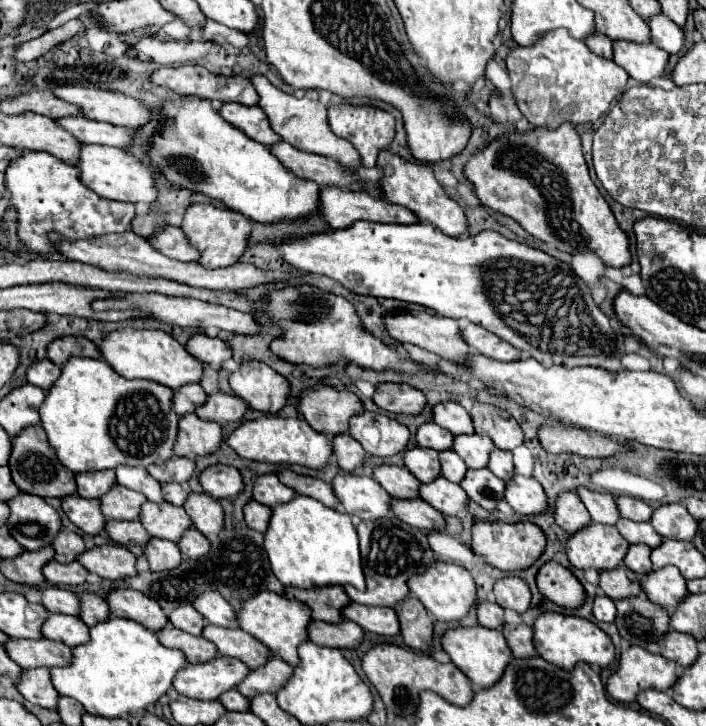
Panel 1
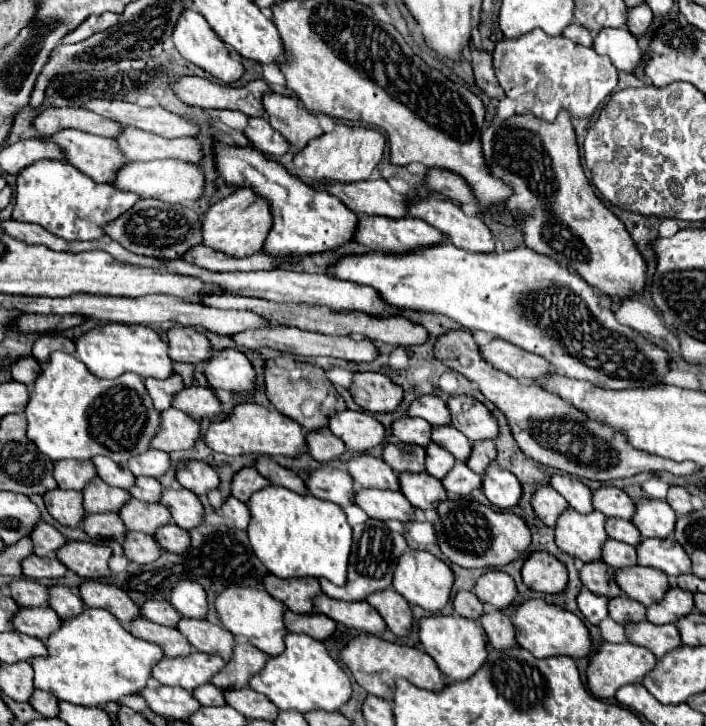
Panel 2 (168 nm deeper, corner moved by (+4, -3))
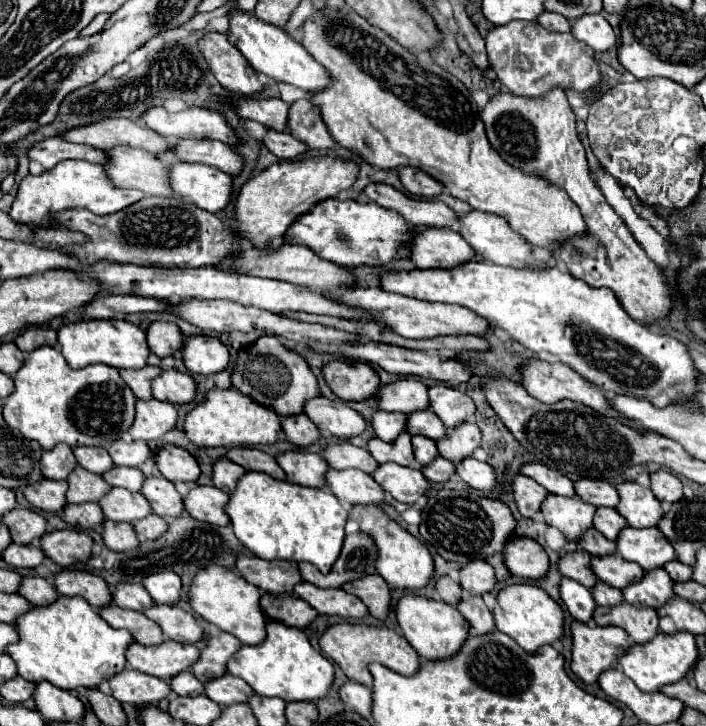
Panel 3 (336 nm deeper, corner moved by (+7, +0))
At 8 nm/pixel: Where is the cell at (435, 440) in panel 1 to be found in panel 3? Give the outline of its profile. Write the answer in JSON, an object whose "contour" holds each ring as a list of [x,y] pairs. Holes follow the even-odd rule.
{"contour":[[[377,410],[371,424],[375,428],[377,438],[381,438],[385,442],[391,442],[391,440],[395,440],[399,436],[399,432],[407,430],[407,416],[399,414],[399,412]]]}

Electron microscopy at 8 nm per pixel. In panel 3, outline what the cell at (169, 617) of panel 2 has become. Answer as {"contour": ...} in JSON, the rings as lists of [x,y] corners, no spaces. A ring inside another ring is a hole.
{"contour":[[[119,584],[113,592],[113,602],[121,608],[139,610],[139,612],[155,606],[149,592],[141,584]]]}

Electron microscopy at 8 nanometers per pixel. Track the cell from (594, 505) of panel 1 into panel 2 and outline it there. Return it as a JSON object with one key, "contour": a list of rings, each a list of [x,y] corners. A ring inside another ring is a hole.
{"contour":[[[552,475],[550,487],[554,487],[576,511],[590,513],[592,507],[592,491],[576,477],[570,475]]]}

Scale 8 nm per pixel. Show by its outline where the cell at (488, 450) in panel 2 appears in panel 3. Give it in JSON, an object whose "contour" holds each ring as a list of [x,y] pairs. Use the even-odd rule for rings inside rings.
{"contour":[[[473,422],[459,424],[443,440],[437,442],[439,454],[451,460],[453,464],[459,464],[459,460],[465,460],[467,456],[473,456],[475,448],[479,446],[481,446],[481,430]]]}

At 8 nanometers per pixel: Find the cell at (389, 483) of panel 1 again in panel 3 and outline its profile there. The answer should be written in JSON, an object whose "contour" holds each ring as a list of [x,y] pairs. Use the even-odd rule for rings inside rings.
{"contour":[[[349,442],[327,446],[325,452],[323,452],[323,458],[325,458],[325,460],[329,462],[329,466],[335,468],[335,470],[357,468],[357,470],[363,470],[363,472],[371,474],[371,472],[375,472],[375,468],[379,466],[365,448],[357,448],[357,446],[349,444]]]}

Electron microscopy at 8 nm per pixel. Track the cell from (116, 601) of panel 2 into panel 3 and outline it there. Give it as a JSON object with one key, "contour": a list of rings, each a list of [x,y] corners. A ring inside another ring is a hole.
{"contour":[[[83,570],[59,572],[55,576],[55,588],[63,596],[81,596],[95,608],[103,608],[113,602],[113,594],[107,582],[101,576]]]}

